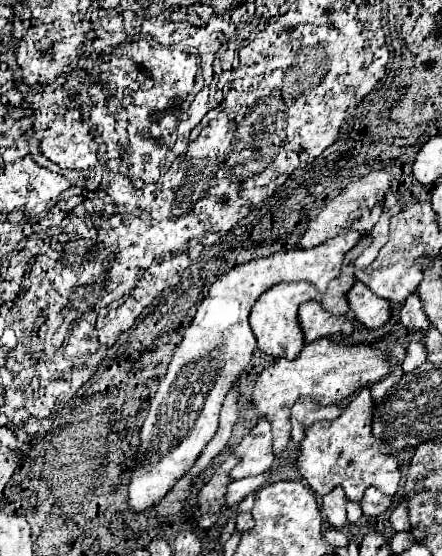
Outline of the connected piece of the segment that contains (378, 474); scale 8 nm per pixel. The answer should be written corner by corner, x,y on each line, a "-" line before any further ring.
369,389
355,393
351,403
343,409
341,417
335,421
315,421
311,427
305,429
305,437
299,443
299,457
295,461
297,471
309,483
309,487
325,497
335,487
343,487
345,497
349,501
361,503
365,489
377,487
387,495
395,495
401,481
401,467
397,455
383,447
383,441
373,437
371,433
373,423
373,399

